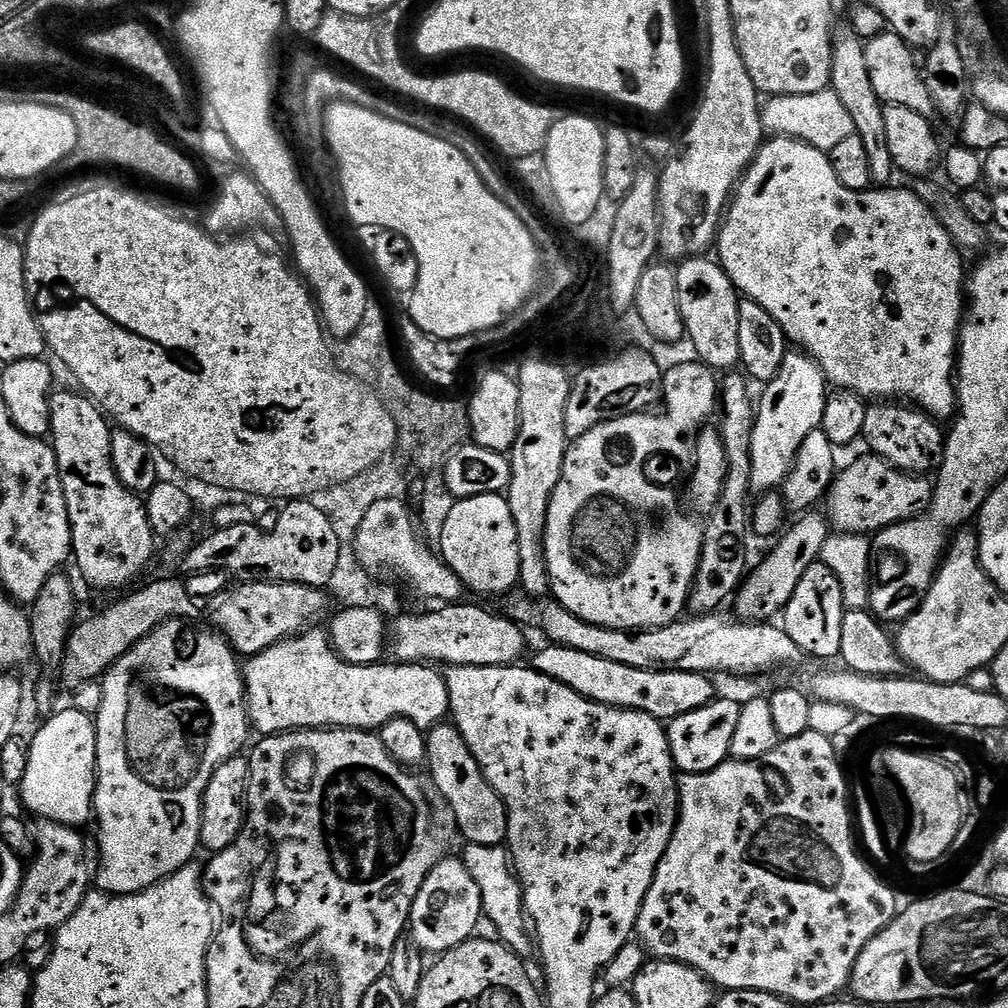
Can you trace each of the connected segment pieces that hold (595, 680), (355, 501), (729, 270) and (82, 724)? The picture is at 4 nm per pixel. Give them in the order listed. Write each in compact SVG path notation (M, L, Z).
M552 644L540 648L530 660L531 667L537 672L546 674L558 682L562 682L570 690L582 694L596 704L605 704L607 708L629 708L642 714L650 714L656 720L667 722L682 714L690 714L690 710L698 710L717 699L718 692L711 684L709 677L703 672L663 672L662 670L638 670L634 666L622 666L622 662L606 662L606 658L594 658L594 654L582 654L582 650L570 650L561 644Z
M388 463L375 464L364 471L362 475L358 475L353 483L342 484L326 491L318 491L310 498L311 504L330 521L331 526L334 528L334 534L341 544L336 568L334 568L331 580L327 585L329 595L334 600L336 598L341 607L375 608L378 604L378 601L376 601L378 594L374 591L373 577L369 576L357 562L356 551L351 545L355 543L358 526L362 524L366 512L374 502L403 499L406 496L405 492L408 488L407 475L403 473L397 463Z
M788 136L765 139L760 145L760 151L740 177L734 189L734 199L724 213L718 233L718 263L732 279L737 293L758 302L758 306L762 306L762 310L766 310L766 314L770 314L770 318L778 322L789 341L816 361L825 381L833 389L863 396L868 402L911 402L919 411L944 422L944 419L947 421L956 410L954 373L960 326L966 311L966 268L964 272L964 264L960 261L961 253L950 234L932 215L932 211L921 202L915 191L908 189L907 192L904 188L892 187L880 186L875 190L855 192L838 182L838 174L834 174L829 153L801 140L792 140Z
M71 706L65 707L65 712L60 712L57 716L52 716L36 732L36 737L31 737L28 746L28 761L26 762L26 778L18 785L18 792L24 799L24 804L33 812L33 817L42 820L53 820L59 824L69 824L72 828L80 828L84 823L91 821L94 816L94 801L96 799L96 721L93 717L82 714L76 708Z

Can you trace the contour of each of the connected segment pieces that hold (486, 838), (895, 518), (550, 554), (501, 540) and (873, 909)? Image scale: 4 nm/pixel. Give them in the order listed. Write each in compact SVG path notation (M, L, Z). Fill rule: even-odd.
M451 723L437 724L426 736L428 758L426 769L432 775L433 789L452 807L452 816L460 827L463 838L469 844L481 844L495 848L505 843L508 835L508 811L502 798L490 786L480 764L473 758L460 731Z
M863 454L853 464L848 464L839 469L836 479L833 480L826 493L826 519L837 533L850 536L868 536L880 531L881 528L889 528L900 524L904 520L914 520L924 515L932 506L932 493L934 484L931 479L923 476L914 476L906 472L900 472L887 464L880 456Z
M676 364L661 379L664 412L628 413L608 420L571 441L564 456L562 478L550 498L544 557L552 579L551 595L566 610L591 624L607 628L661 628L673 624L687 609L688 594L696 576L704 541L703 527L691 513L682 512L677 494L648 480L644 468L650 454L666 454L688 461L699 435L696 422L716 411L718 376L707 364Z
M482 494L456 500L442 529L438 552L448 568L458 574L469 593L500 596L511 588L515 589L520 583L518 530L503 495Z
M809 730L798 734L797 737L781 739L780 744L774 746L774 750L770 750L770 754L762 754L760 760L733 760L729 758L723 764L719 764L717 768L709 772L683 773L678 780L680 816L676 819L676 829L666 846L666 854L662 854L662 862L658 862L658 870L654 874L654 882L650 882L650 890L642 902L642 910L636 919L635 935L638 937L639 943L642 945L645 953L649 957L658 960L676 960L679 964L690 966L694 970L701 972L710 983L720 990L727 990L729 988L733 988L734 990L766 990L766 994L778 994L782 999L791 1002L793 1005L816 1004L816 1006L820 1006L823 1005L825 1000L839 997L843 993L840 991L843 988L845 991L849 987L852 978L852 967L858 962L858 954L862 954L862 950L866 950L868 943L898 915L898 907L896 908L897 893L880 887L876 883L876 880L864 873L864 869L860 867L859 861L856 861L855 857L844 851L842 843L844 837L848 834L847 809L844 809L844 784L841 779L844 768L845 765L842 763L841 757L836 754L831 739L824 737L820 730Z

